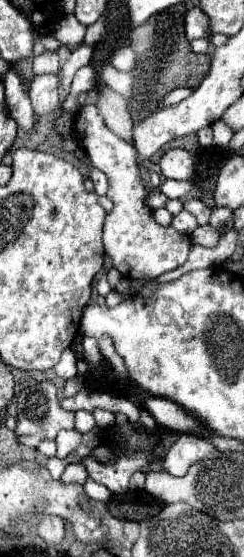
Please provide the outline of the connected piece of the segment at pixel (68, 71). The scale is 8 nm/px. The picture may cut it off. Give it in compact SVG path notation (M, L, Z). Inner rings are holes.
M79 47L77 51L71 53L69 61L67 61L67 63L63 65L63 69L61 69L61 85L63 85L65 91L69 91L71 79L73 79L73 75L75 75L75 71L77 71L79 67L83 67L83 65L89 65L91 57L93 57L93 47Z

